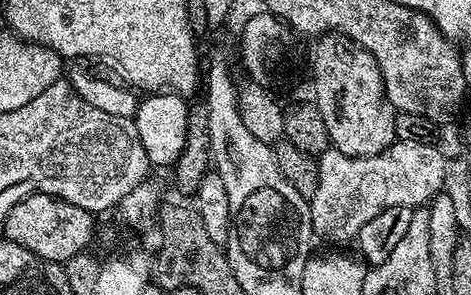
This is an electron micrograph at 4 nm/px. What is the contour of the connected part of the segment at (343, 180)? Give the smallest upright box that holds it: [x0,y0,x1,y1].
[310,141,449,243]

